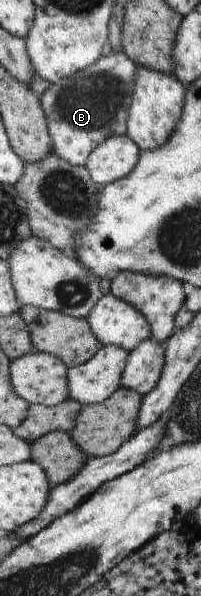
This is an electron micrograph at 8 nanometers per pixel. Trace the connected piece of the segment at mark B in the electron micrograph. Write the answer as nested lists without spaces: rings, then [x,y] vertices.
[[[121,50],[119,53],[111,52],[99,57],[89,65],[89,69],[77,71],[57,83],[51,84],[37,73],[33,75],[30,88],[39,97],[48,120],[55,155],[71,165],[85,166],[91,151],[97,145],[107,141],[109,137],[126,135],[125,123],[133,99],[137,67]]]

